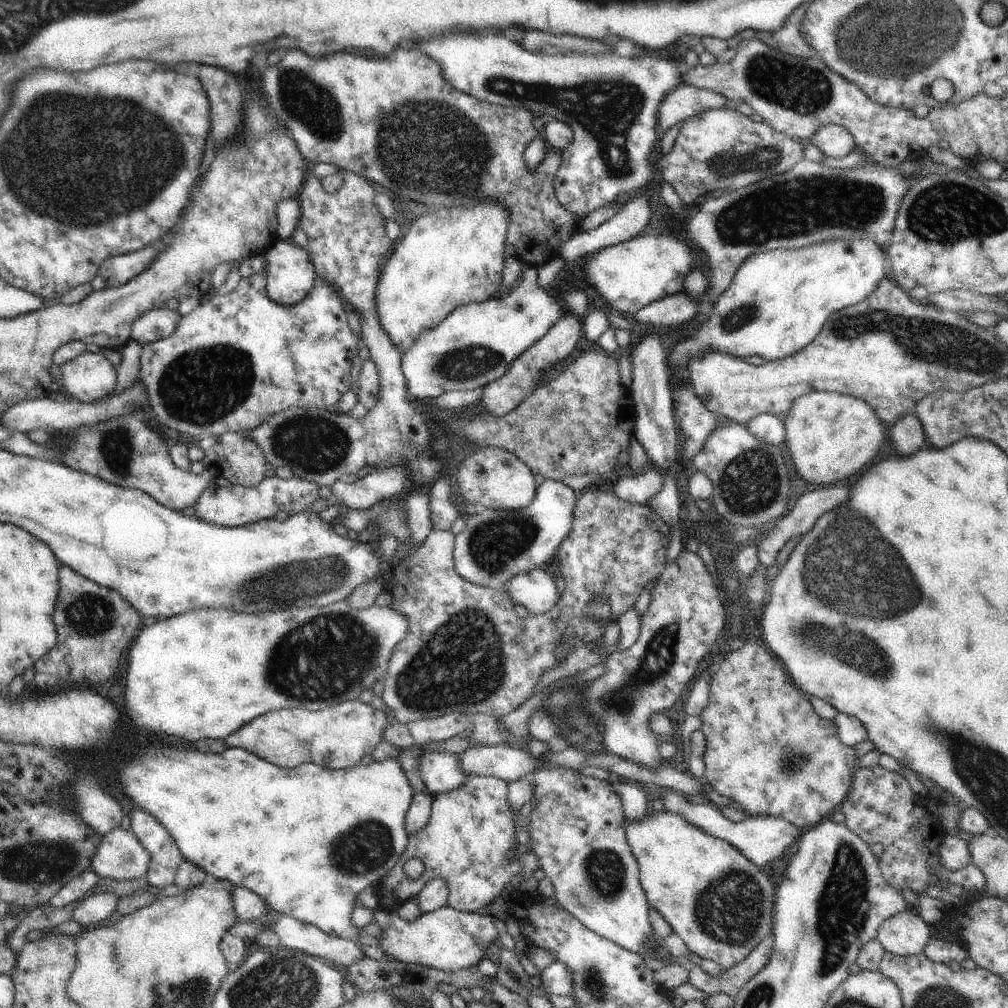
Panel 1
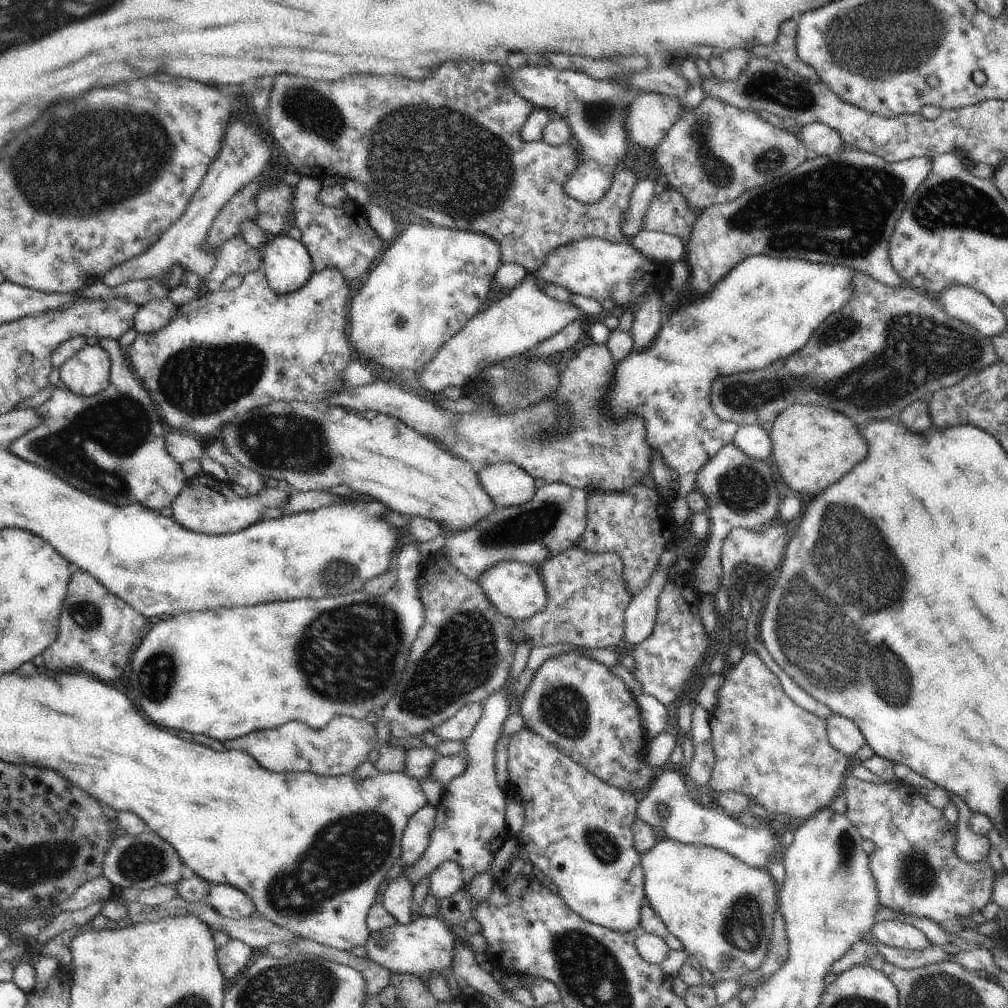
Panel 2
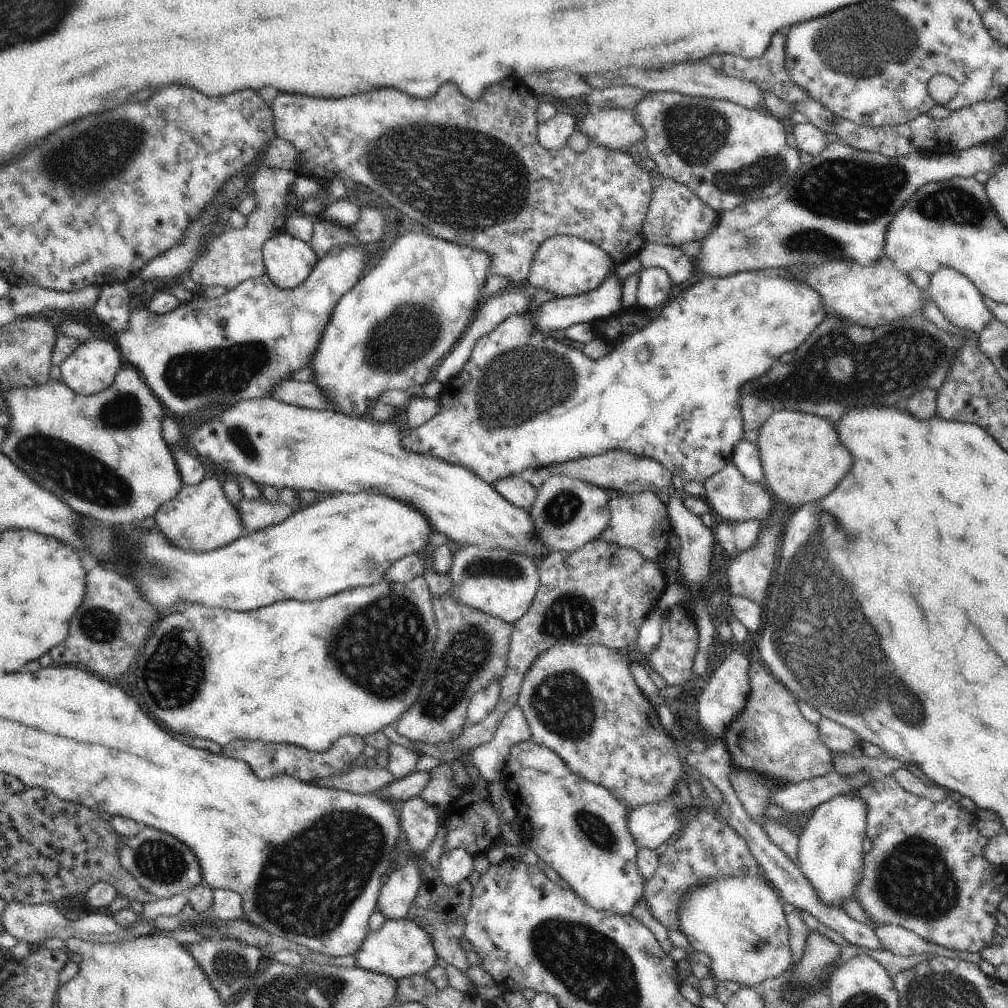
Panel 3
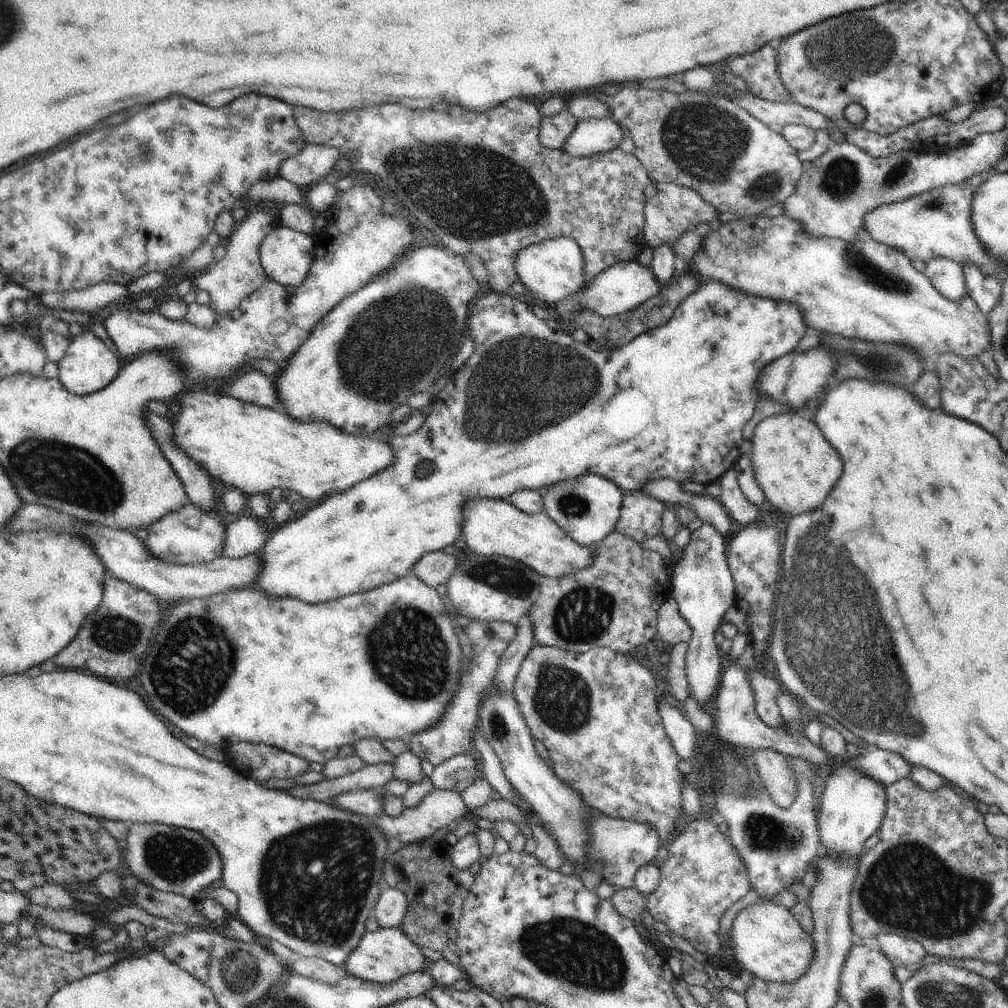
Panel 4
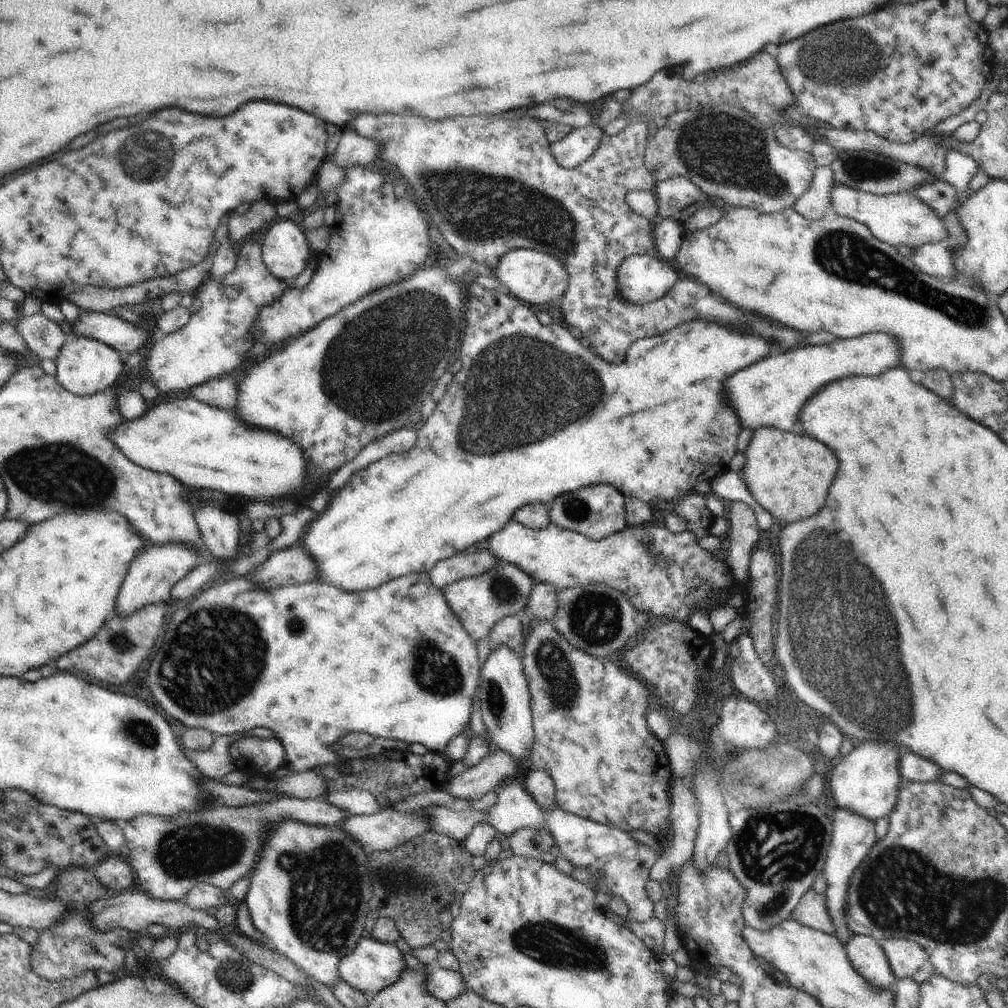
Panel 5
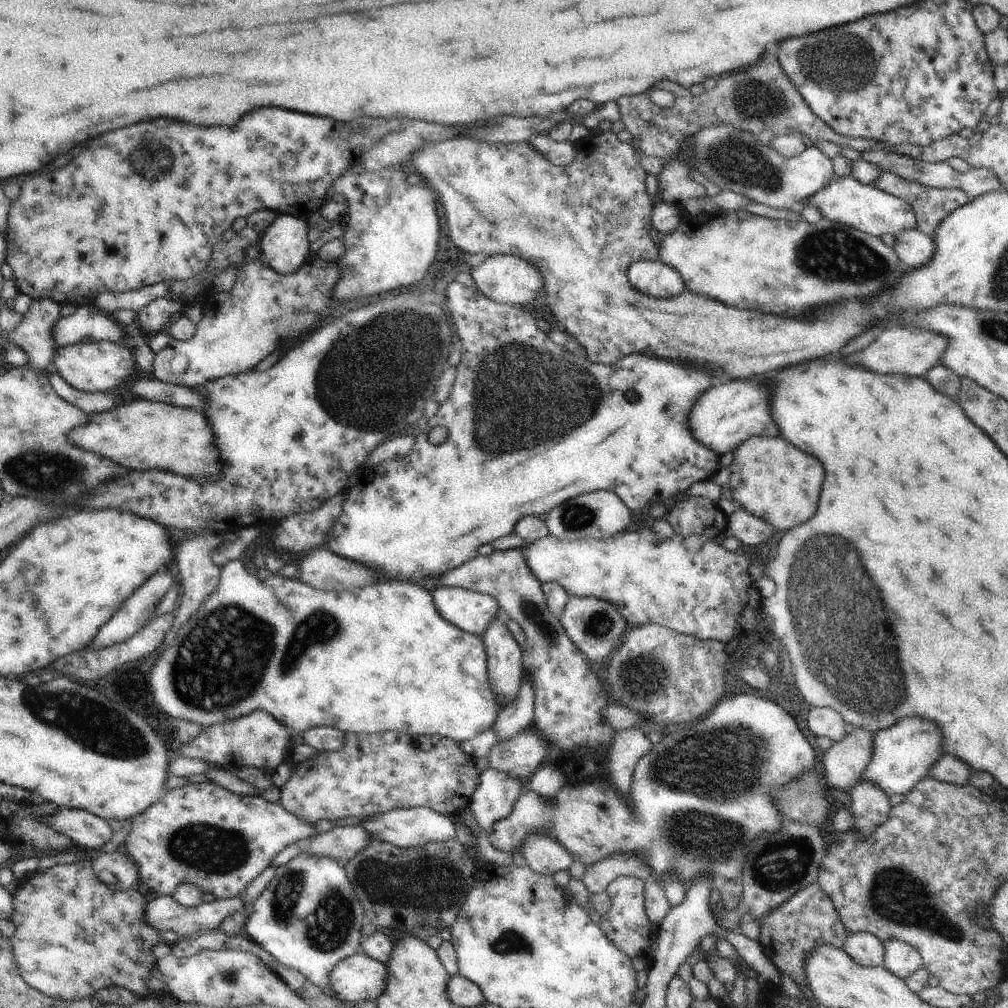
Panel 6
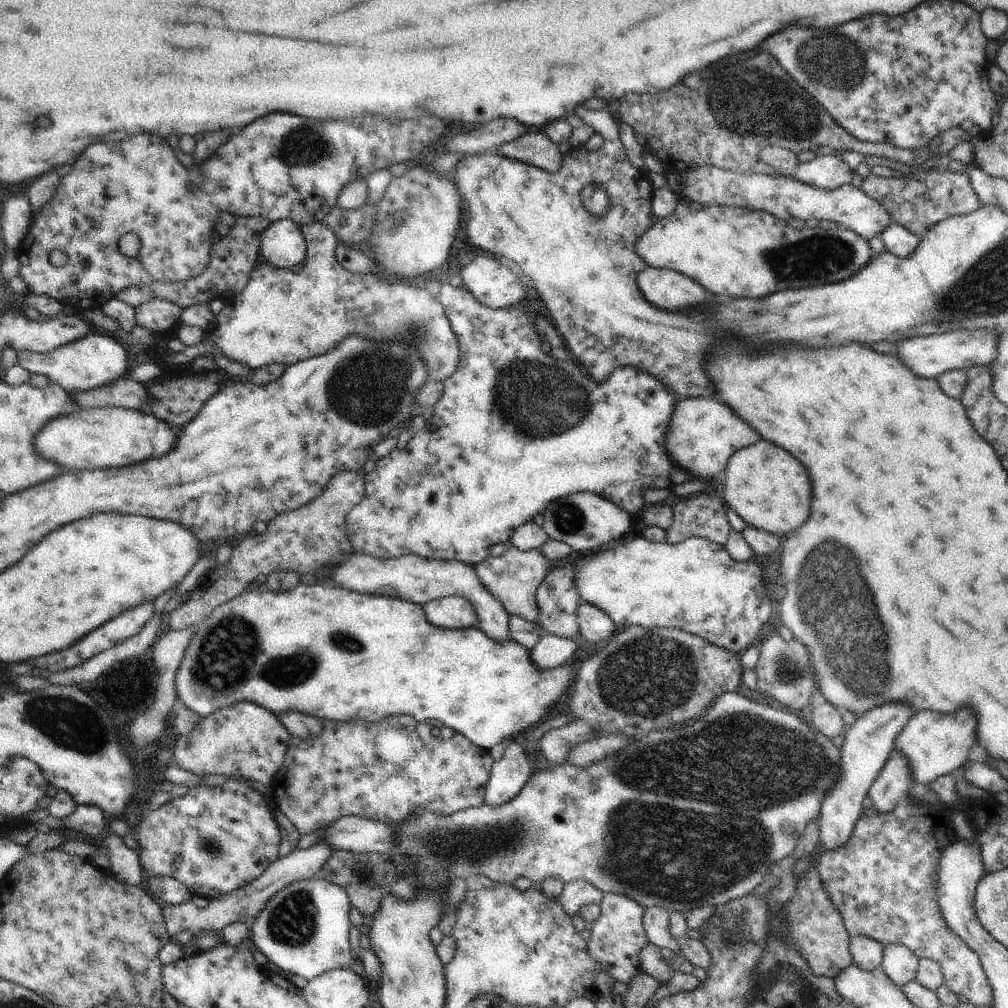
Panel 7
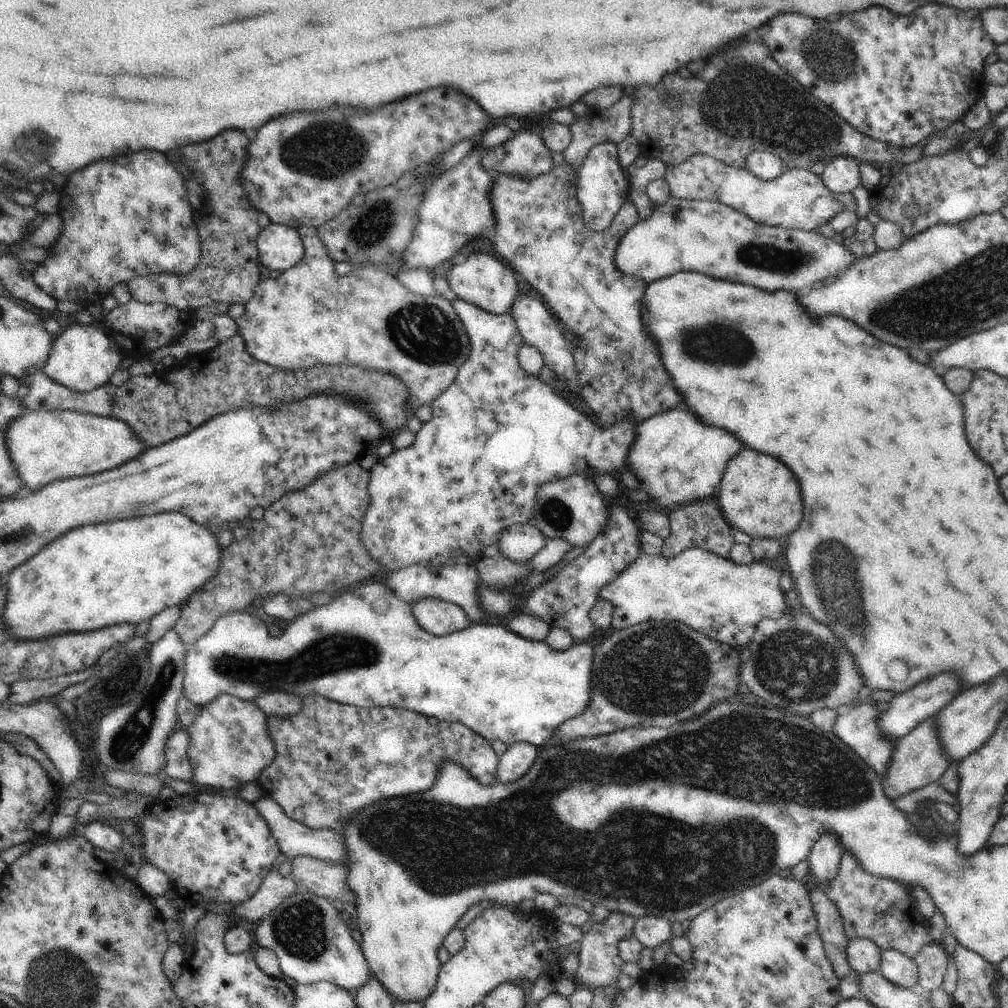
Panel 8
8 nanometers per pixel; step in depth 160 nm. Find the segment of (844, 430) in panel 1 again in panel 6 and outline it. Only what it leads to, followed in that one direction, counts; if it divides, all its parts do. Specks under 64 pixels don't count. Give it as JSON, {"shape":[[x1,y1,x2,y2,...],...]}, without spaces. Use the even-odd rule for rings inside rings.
{"shape":[[750,438,750,440,746,440,734,452,734,461,729,468,732,476,730,476,728,487,732,490,734,501,739,503,740,507,746,508,752,516,762,518,772,524,776,530,791,530,814,516,816,506,818,506,818,496,822,490,822,482,824,482,824,468,816,458,800,452,784,438]]}

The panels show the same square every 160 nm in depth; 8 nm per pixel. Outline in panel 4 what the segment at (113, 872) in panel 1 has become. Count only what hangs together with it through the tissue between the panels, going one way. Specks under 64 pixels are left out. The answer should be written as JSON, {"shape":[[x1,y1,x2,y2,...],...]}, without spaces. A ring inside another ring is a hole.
{"shape":[[129,824,126,856,137,881,165,893,196,900,200,891,220,880,223,873,220,851,200,832,162,824]]}

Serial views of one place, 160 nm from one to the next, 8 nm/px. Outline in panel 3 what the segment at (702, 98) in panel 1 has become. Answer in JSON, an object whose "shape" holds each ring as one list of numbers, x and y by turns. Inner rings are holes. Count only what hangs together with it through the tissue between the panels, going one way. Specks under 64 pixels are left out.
{"shape":[[602,109,596,114,587,114,577,123,577,130,584,132,594,144,615,151,645,138,633,109]]}

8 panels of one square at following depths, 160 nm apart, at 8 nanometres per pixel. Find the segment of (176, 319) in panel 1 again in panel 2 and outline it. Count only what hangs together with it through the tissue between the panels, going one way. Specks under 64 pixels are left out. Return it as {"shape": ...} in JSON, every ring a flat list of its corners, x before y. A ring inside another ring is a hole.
{"shape":[[170,297,152,299,137,309,134,328,137,334,158,332,178,316,180,309]]}

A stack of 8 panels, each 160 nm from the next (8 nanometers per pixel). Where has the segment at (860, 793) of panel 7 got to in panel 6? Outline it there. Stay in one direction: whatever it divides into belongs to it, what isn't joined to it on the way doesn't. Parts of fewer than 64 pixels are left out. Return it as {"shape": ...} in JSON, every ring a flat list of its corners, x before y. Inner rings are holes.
{"shape":[[855,728,852,734,846,734,824,753,824,778,832,791,850,791,860,782,866,762,872,756,872,740,877,732,868,732,864,728]]}

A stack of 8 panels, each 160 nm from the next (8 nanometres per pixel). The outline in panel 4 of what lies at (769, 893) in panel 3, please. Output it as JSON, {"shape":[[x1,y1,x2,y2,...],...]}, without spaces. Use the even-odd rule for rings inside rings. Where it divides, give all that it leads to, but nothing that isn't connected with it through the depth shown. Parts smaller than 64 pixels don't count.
{"shape":[[757,902,748,906,736,916,730,931,730,938,733,942,733,955,737,960,737,966,731,969,751,972,759,979,780,984,793,983,803,977,813,963,813,956,815,955,813,938,799,925,790,909,784,905,772,902]]}

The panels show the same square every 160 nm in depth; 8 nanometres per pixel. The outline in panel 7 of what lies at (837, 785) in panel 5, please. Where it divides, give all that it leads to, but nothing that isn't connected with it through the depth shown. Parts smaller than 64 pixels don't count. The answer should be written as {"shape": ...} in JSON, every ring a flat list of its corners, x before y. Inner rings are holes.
{"shape":[[960,708,952,714,922,710,910,719,900,736,897,736,894,751,900,751,901,755,909,758,915,783,930,784,966,764,972,748,976,746,976,726,976,714,972,708]]}

